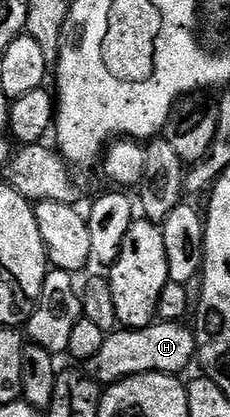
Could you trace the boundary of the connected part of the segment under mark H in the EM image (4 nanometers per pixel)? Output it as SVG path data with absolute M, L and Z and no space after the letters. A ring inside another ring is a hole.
M154 321L148 327L143 329L118 329L110 331L105 336L103 346L99 348L99 353L95 353L95 357L91 357L87 361L87 374L90 379L94 379L96 383L108 385L110 383L118 383L121 379L130 379L133 375L150 375L151 373L159 373L160 375L180 376L181 371L185 371L189 367L189 362L194 362L197 354L197 336L192 326L185 327L184 322L180 323L163 323Z

